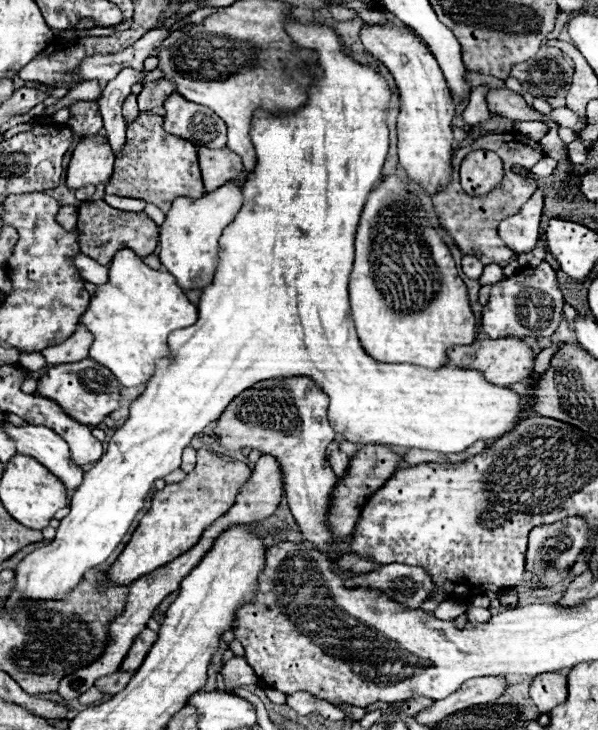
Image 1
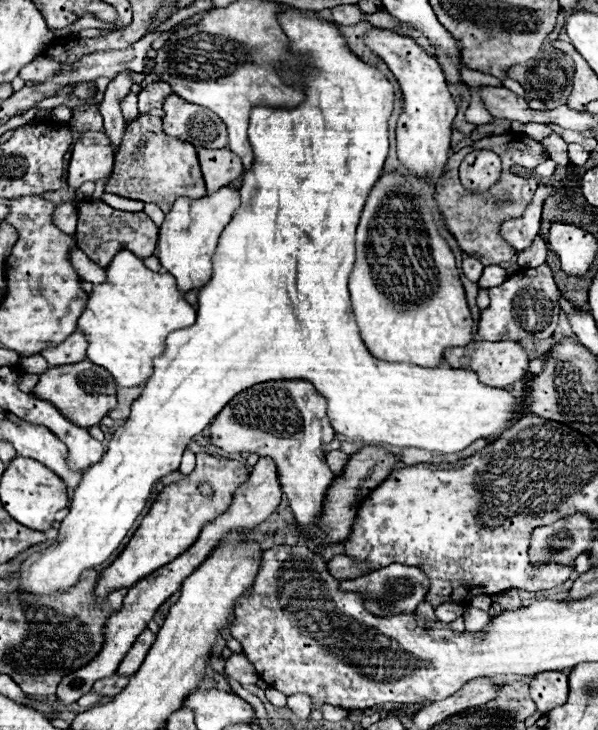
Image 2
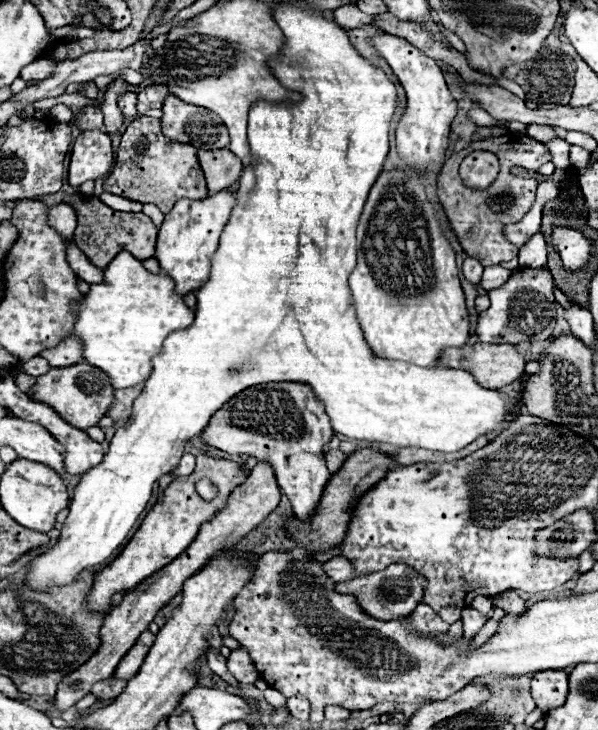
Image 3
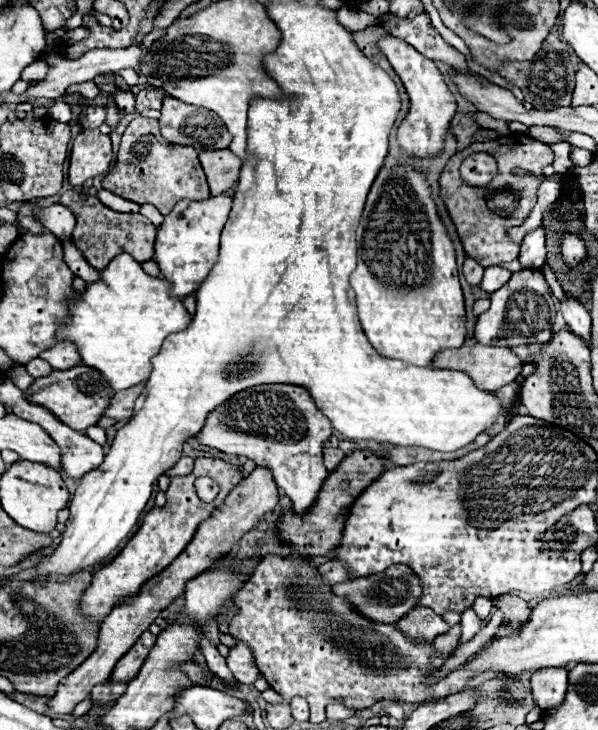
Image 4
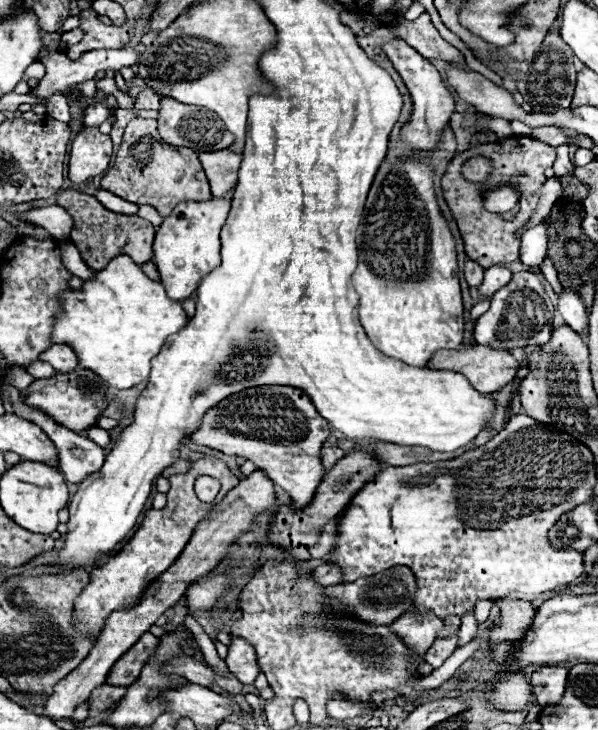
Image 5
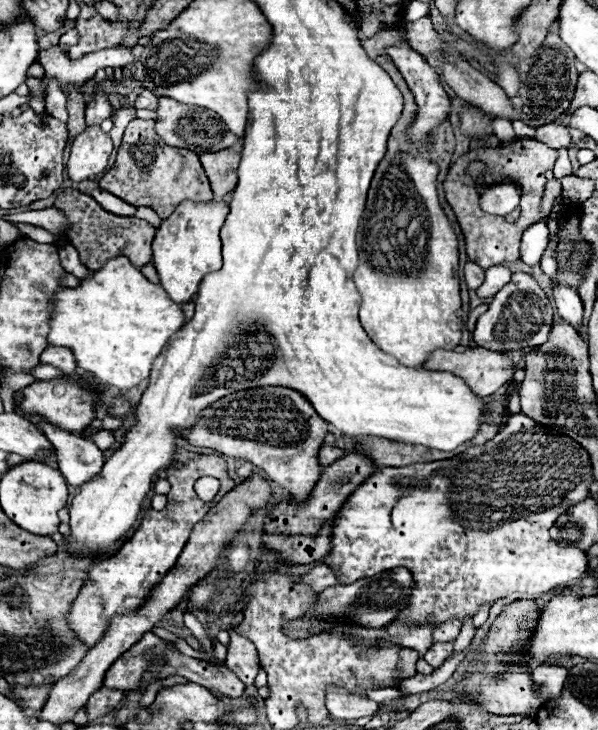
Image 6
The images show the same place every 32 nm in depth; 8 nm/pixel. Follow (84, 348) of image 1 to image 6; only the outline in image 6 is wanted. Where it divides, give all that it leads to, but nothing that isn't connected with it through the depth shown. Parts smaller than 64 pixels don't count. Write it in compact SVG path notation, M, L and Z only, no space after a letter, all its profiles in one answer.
M48 346L42 356L40 356L42 364L52 364L56 368L60 368L66 374L74 374L76 372L76 362L74 356L68 348L56 348L56 346Z

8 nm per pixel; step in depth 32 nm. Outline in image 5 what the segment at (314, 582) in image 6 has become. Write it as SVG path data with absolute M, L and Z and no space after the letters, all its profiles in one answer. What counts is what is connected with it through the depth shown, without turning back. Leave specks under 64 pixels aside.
M322 564L312 570L312 580L316 580L316 584L320 584L324 588L334 586L334 584L342 582L342 572L334 564Z

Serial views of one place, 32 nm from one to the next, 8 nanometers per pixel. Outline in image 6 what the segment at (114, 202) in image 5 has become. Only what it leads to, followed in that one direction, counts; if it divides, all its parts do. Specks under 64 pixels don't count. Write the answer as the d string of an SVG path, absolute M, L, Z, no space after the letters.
M96 188L92 192L92 198L106 210L106 212L112 212L116 216L134 216L136 208L134 206L128 206L124 200L112 196L110 192L104 192L102 188Z

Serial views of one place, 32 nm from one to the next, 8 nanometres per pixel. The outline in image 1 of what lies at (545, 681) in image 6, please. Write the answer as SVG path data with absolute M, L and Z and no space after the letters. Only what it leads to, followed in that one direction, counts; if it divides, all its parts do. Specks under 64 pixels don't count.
M544 672L544 676L536 676L530 684L530 696L542 714L562 704L566 700L566 694L566 676L560 672Z

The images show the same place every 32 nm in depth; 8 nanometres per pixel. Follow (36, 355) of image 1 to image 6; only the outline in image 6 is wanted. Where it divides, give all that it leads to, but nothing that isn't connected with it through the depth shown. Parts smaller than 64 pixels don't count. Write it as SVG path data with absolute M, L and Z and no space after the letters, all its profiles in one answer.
M38 364L34 370L32 370L32 376L36 380L56 380L56 378L64 378L68 376L66 372L60 372L58 368L52 368L50 364Z

